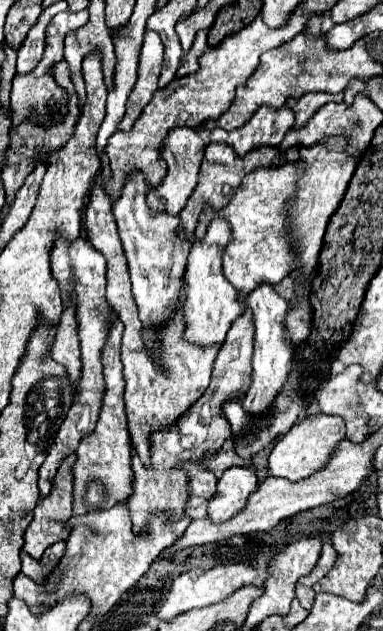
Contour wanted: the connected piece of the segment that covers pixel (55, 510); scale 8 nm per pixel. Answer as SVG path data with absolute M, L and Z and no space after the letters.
M70 454L62 466L58 468L58 474L52 482L52 492L48 498L40 500L38 506L34 508L34 520L30 522L26 534L24 534L24 552L32 558L42 558L44 550L60 540L66 540L68 534L70 534L70 526L68 526L68 520L72 518L72 468L76 464L76 458L74 454Z

